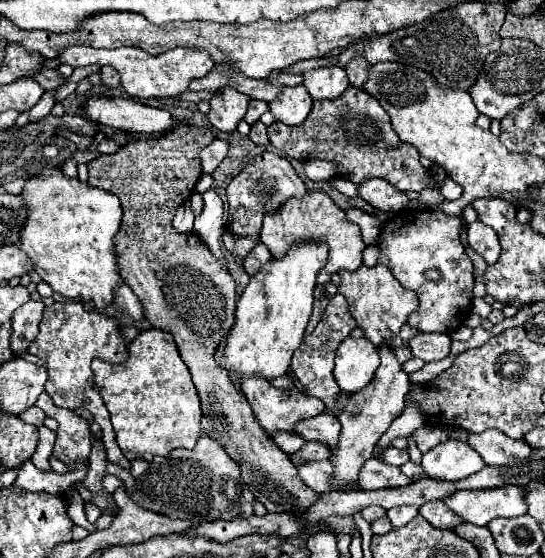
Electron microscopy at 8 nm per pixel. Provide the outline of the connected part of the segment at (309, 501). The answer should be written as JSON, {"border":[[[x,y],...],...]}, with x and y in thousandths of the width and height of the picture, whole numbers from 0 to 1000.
{"border":[[[328,224],[321,235],[292,246],[292,249],[248,249],[226,260],[207,278],[182,278],[171,285],[163,299],[163,332],[182,335],[189,342],[204,342],[218,353],[226,371],[226,400],[211,425],[211,450],[215,450],[215,471],[222,482],[226,504],[244,518],[244,525],[255,532],[262,547],[266,572],[277,575],[281,586],[295,593],[310,593],[321,604],[321,615],[328,622],[332,643],[347,658],[347,668],[354,676],[358,697],[369,711],[372,729],[372,751],[369,769],[376,780],[398,787],[417,812],[439,830],[442,855],[453,873],[464,876],[468,891],[490,909],[494,919],[534,919],[538,927],[556,927],[556,919],[578,905],[585,887],[571,880],[545,851],[541,833],[534,830],[530,815],[516,808],[494,780],[472,762],[464,751],[464,737],[457,719],[450,715],[446,701],[435,697],[417,668],[398,658],[391,636],[402,615],[413,608],[413,600],[424,593],[431,575],[431,504],[420,493],[417,482],[409,482],[406,468],[391,461],[391,453],[380,446],[372,432],[365,432],[365,421],[358,418],[325,418],[314,403],[314,392],[321,389],[321,375],[332,371],[347,353],[354,349],[354,335],[361,321],[372,314],[365,274],[394,249],[394,238],[387,228],[350,228],[350,224]]]}

